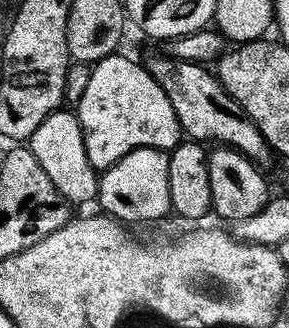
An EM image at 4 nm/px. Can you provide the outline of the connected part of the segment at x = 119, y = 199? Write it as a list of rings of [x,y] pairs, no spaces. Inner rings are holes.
[[[139,147],[122,157],[99,176],[99,210],[125,224],[152,223],[172,211],[168,156],[157,147]]]

